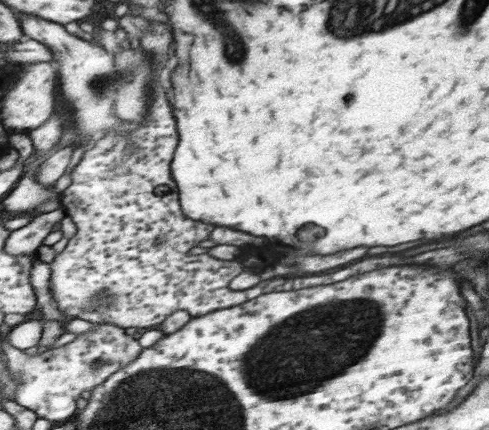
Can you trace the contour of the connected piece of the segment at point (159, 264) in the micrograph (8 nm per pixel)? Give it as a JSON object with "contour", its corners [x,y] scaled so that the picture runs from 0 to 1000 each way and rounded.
{"contour":[[[307,53],[307,67],[290,77],[284,107],[307,126],[307,140],[319,149],[315,179],[307,202],[303,263],[278,305],[262,314],[221,309],[204,321],[192,342],[176,351],[166,374],[153,386],[145,407],[145,428],[123,453],[125,479],[137,502],[153,519],[157,542],[137,565],[131,584],[112,595],[102,612],[106,626],[104,679],[121,702],[121,719],[131,733],[184,747],[196,753],[227,751],[241,760],[335,760],[360,723],[380,723],[391,737],[431,730],[450,719],[487,712],[507,695],[519,695],[536,681],[556,677],[597,677],[618,667],[675,663],[699,653],[708,644],[761,630],[769,621],[785,621],[802,612],[802,598],[753,598],[703,626],[691,626],[675,640],[609,644],[609,649],[548,649],[528,663],[491,677],[470,674],[466,658],[483,644],[495,621],[476,605],[450,605],[423,586],[401,593],[401,567],[425,556],[442,526],[384,509],[366,481],[358,423],[350,416],[350,374],[360,328],[366,328],[364,298],[356,291],[356,272],[348,267],[348,249],[339,244],[335,212],[327,202],[331,165],[327,147],[339,142],[339,119],[348,105],[348,65],[344,53]]]}

